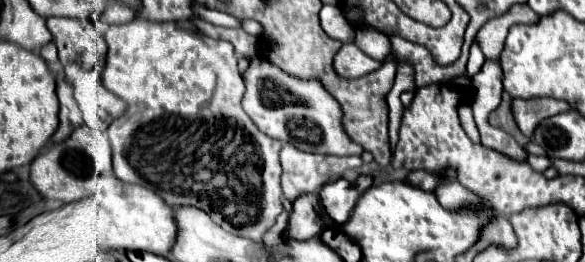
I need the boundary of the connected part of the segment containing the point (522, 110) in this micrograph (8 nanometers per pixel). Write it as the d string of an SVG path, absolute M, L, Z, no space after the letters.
M541 97L541 99L513 99L511 103L511 111L513 111L513 119L517 123L517 127L521 129L521 133L525 137L531 137L535 127L547 119L553 117L561 111L567 111L569 105L565 101L557 101L557 99L549 99L549 97Z

